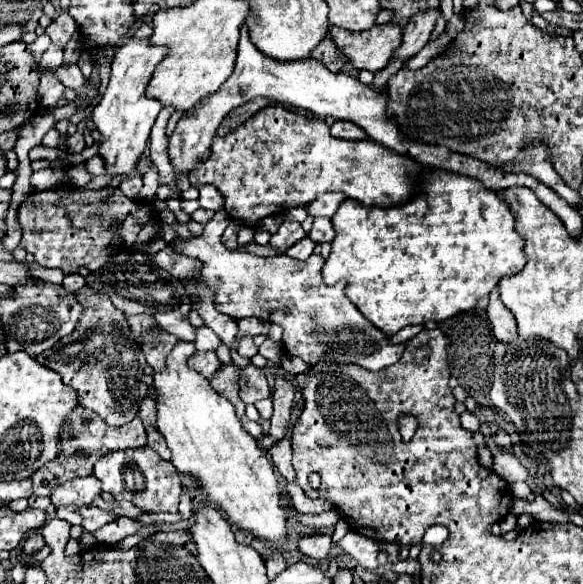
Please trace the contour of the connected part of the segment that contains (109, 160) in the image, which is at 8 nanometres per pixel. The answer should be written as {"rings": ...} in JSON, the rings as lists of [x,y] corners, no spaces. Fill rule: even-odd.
{"rings":[[[130,38],[126,44],[122,44],[118,48],[118,52],[114,56],[110,82],[108,82],[98,106],[92,110],[94,128],[102,136],[102,140],[98,142],[98,156],[104,160],[106,172],[110,176],[128,176],[136,168],[140,156],[146,150],[150,130],[156,122],[156,116],[158,116],[162,104],[158,100],[148,98],[144,90],[152,78],[156,64],[164,56],[166,56],[164,46],[152,46],[140,38]]]}

